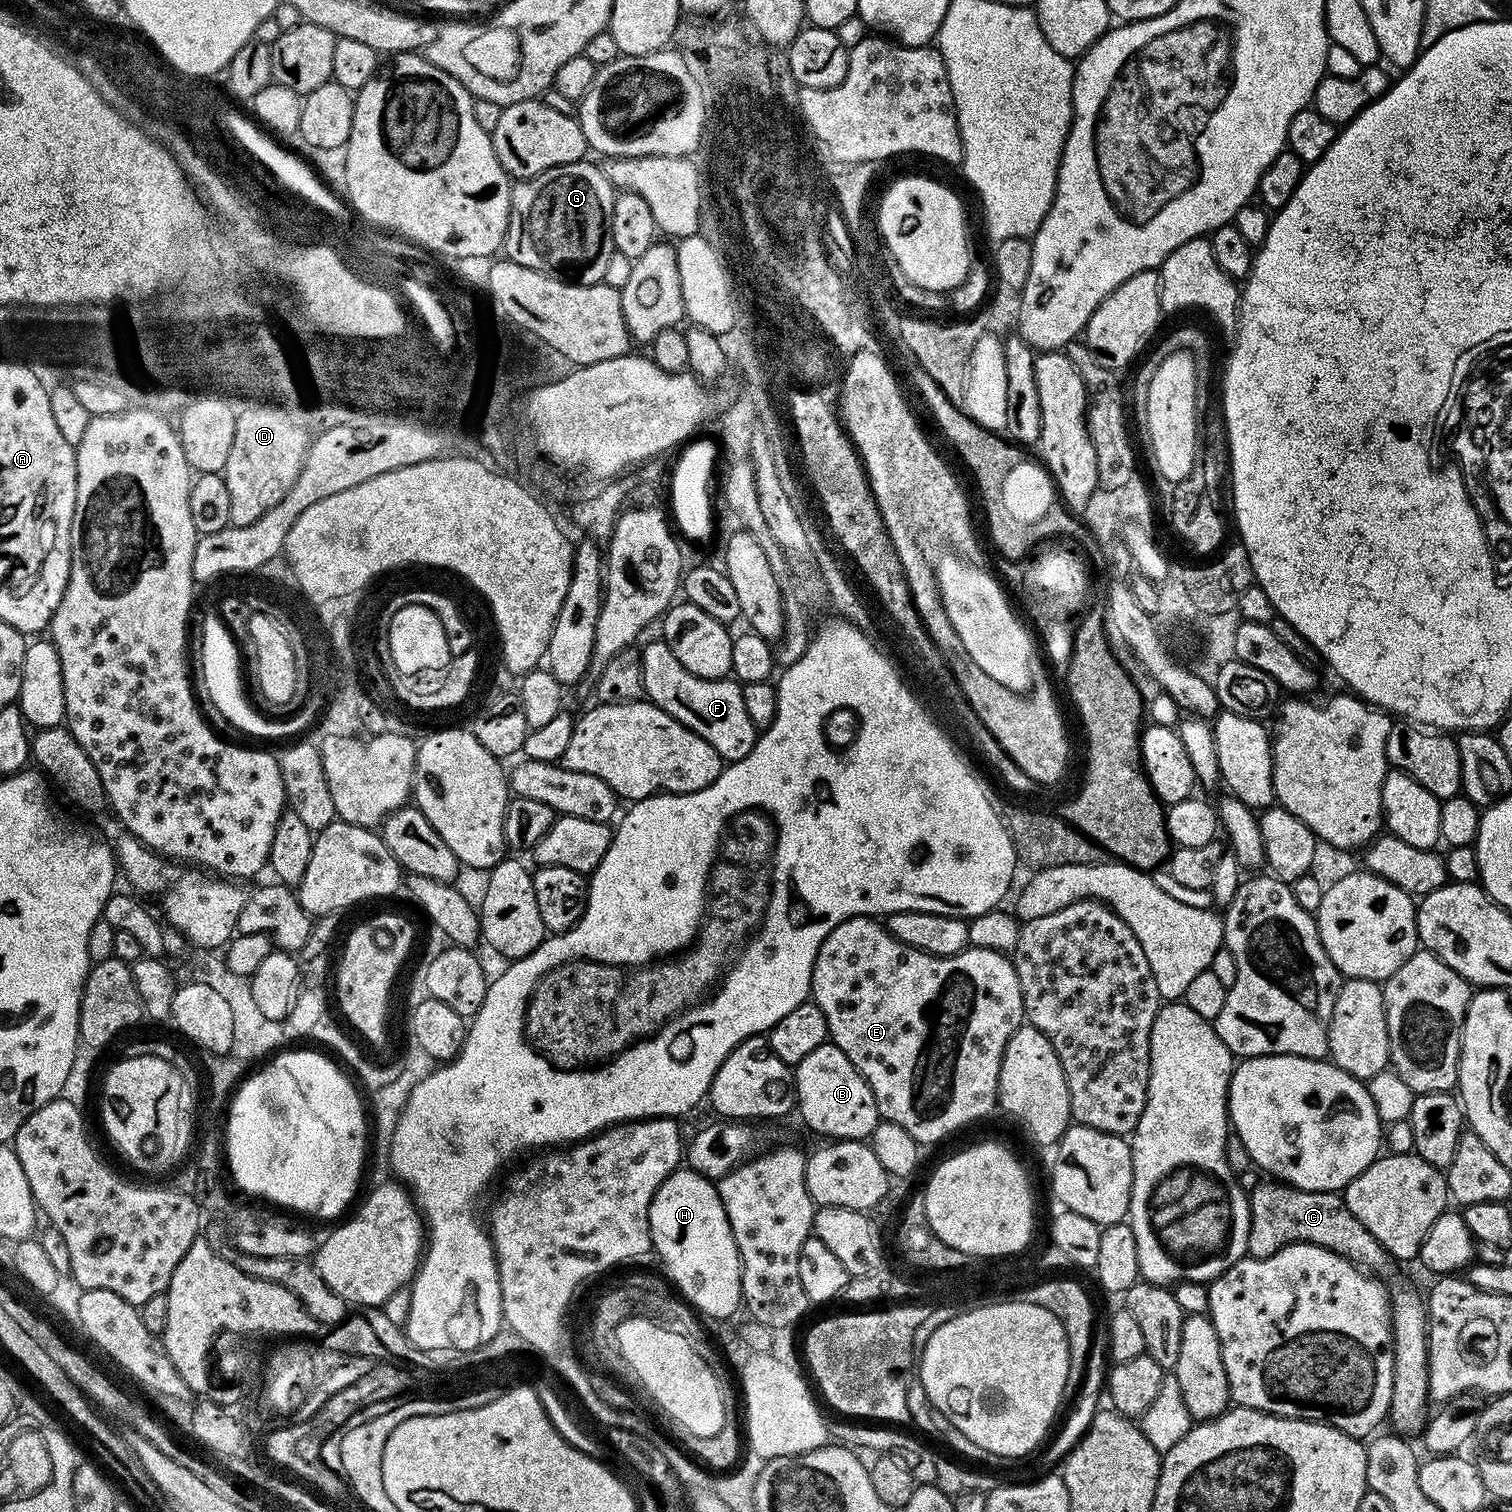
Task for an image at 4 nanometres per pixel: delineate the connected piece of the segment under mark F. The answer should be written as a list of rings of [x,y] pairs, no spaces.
[[[660,638],[642,648],[640,661],[645,697],[666,710],[666,714],[694,730],[694,734],[710,742],[710,746],[718,750],[725,762],[746,758],[750,750],[754,750],[758,729],[754,722],[750,722],[750,714],[746,714],[746,706],[742,703],[742,687],[735,679],[703,680],[690,674],[690,670],[686,670],[686,666],[674,658],[674,654]]]

